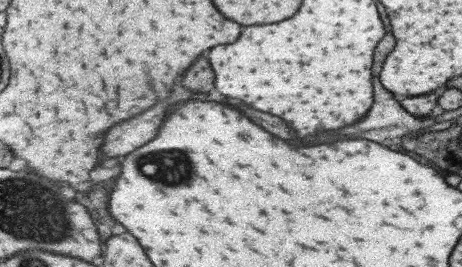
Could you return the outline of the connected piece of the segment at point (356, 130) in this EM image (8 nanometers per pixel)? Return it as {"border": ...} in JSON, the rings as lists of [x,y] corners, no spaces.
{"border":[[[382,87],[376,89],[376,109],[372,109],[372,113],[368,113],[368,121],[360,121],[360,125],[350,125],[348,127],[348,135],[344,133],[340,139],[370,139],[370,141],[384,141],[384,139],[390,139],[393,137],[402,137],[405,135],[411,135],[413,132],[420,130],[420,128],[432,125],[434,123],[434,115],[438,111],[433,112],[432,115],[425,115],[424,118],[413,117],[412,113],[408,113],[407,110],[400,105],[399,99],[392,99],[390,93]]]}

